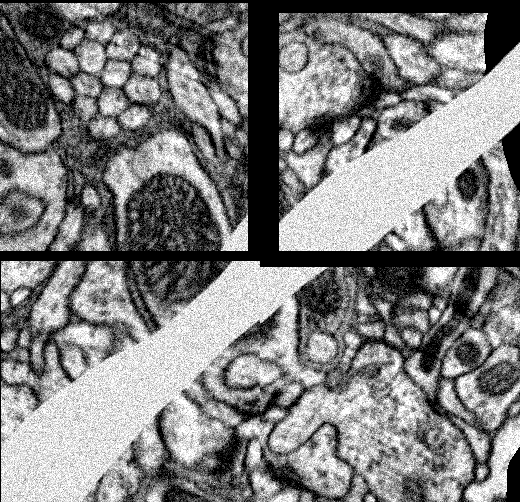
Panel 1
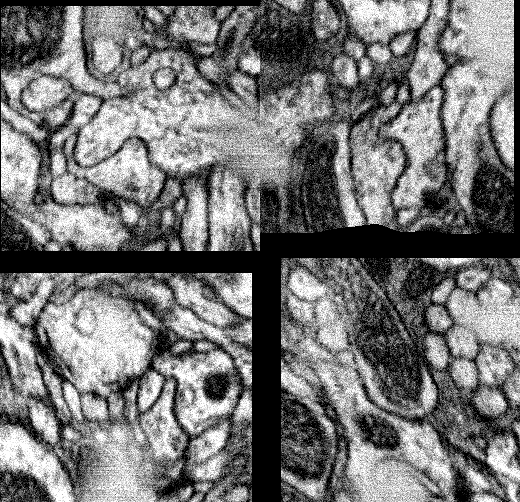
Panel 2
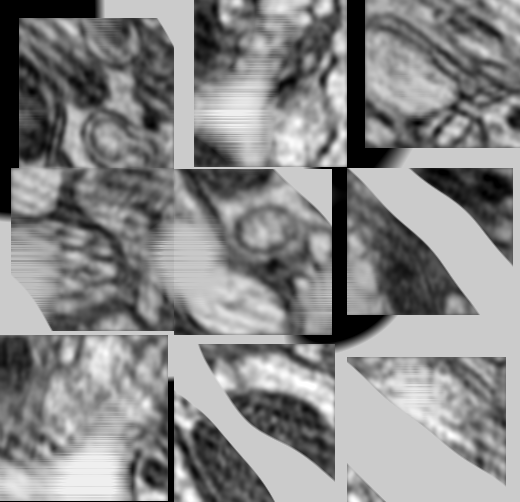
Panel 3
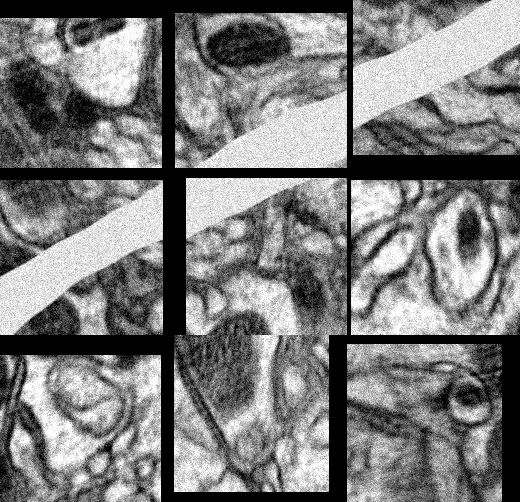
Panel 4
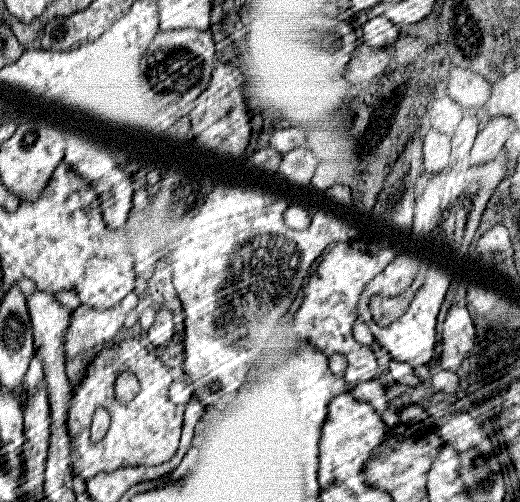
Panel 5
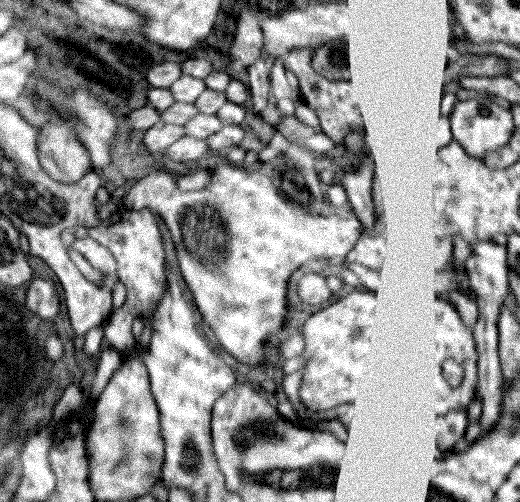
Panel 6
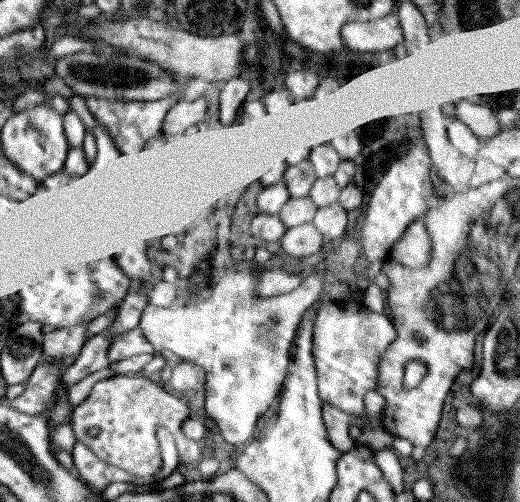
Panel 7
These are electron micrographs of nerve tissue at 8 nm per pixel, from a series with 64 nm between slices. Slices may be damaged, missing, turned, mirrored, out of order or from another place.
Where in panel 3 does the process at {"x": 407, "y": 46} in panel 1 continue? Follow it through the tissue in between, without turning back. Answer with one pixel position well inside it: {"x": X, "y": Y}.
{"x": 485, "y": 49}

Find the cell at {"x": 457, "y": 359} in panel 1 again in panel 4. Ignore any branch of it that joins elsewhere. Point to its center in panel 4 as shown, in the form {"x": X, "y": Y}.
{"x": 470, "y": 400}

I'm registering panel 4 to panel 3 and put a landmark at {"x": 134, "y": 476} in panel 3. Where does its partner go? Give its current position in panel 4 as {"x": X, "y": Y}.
{"x": 449, "y": 399}

